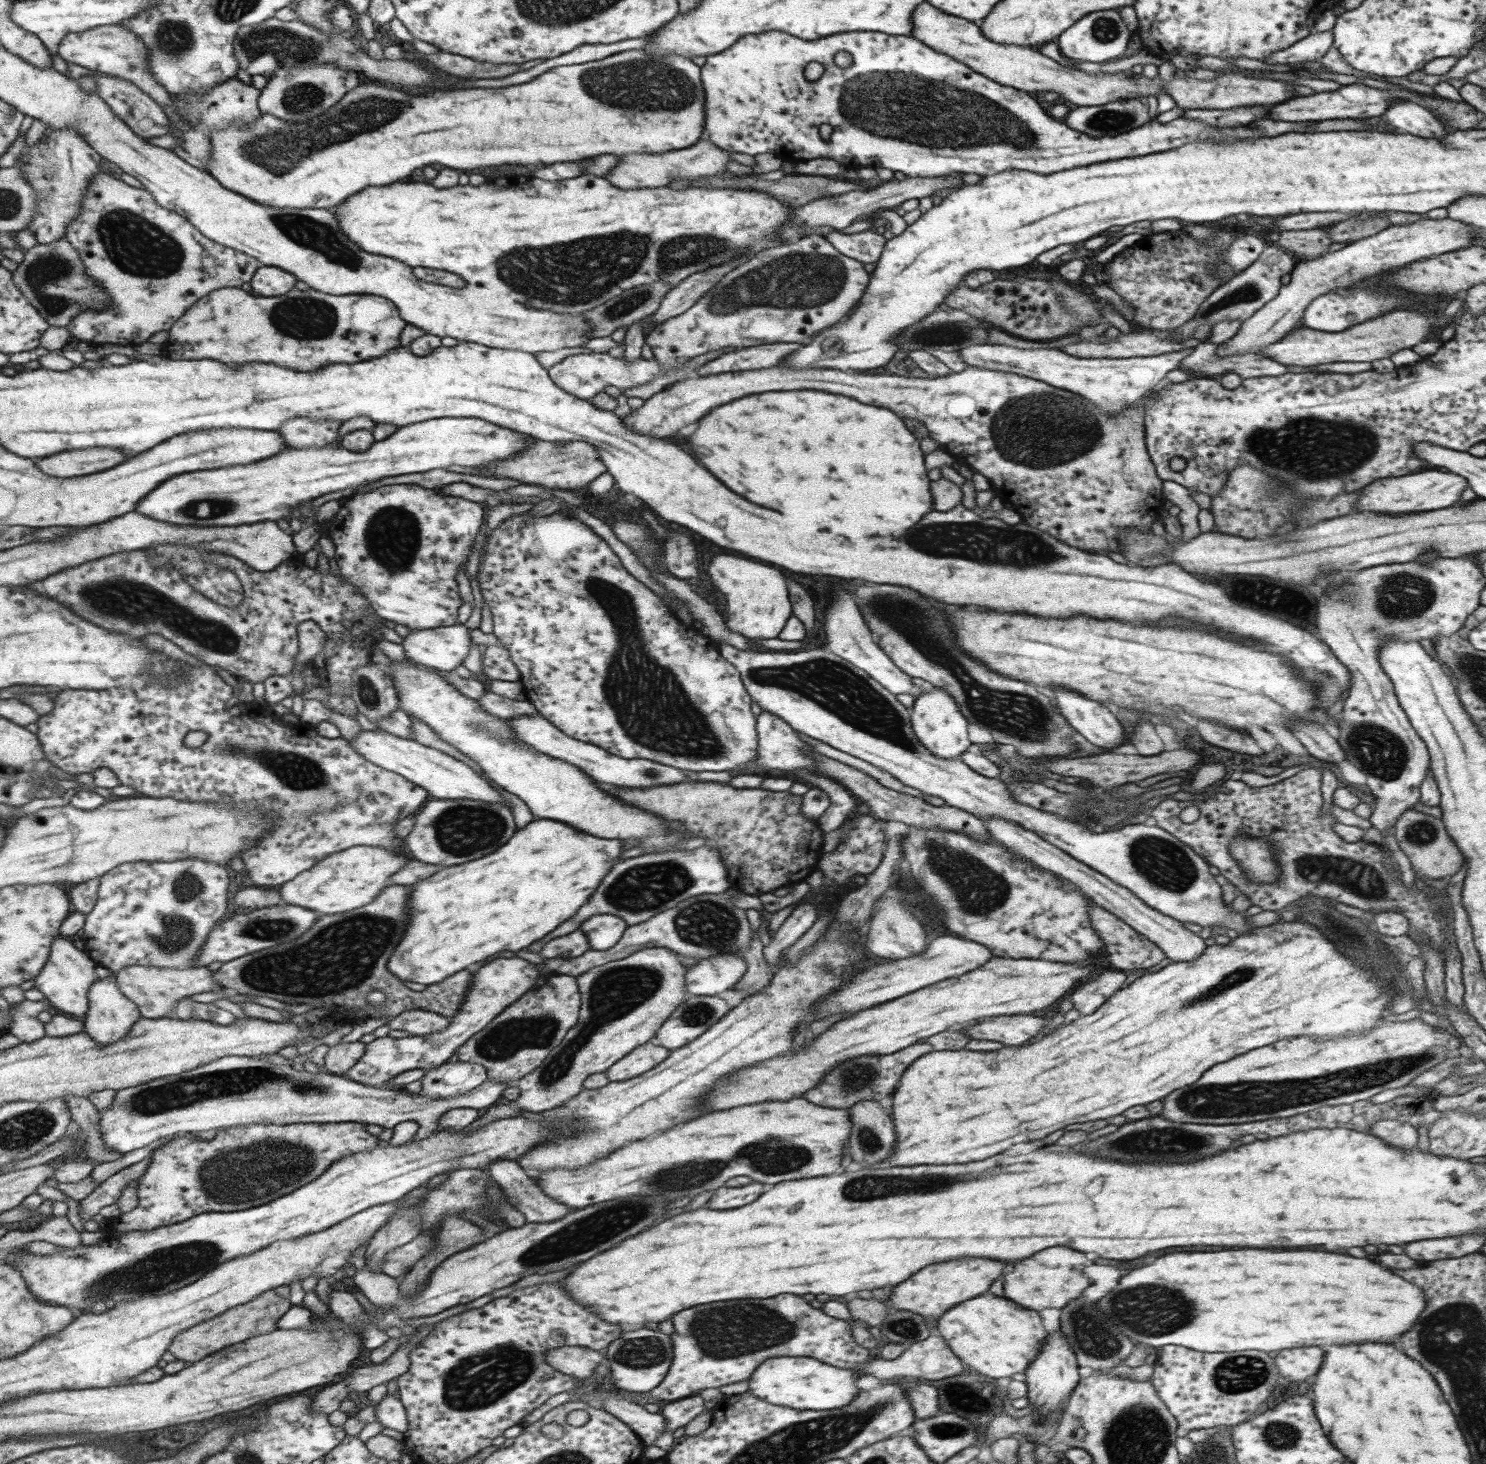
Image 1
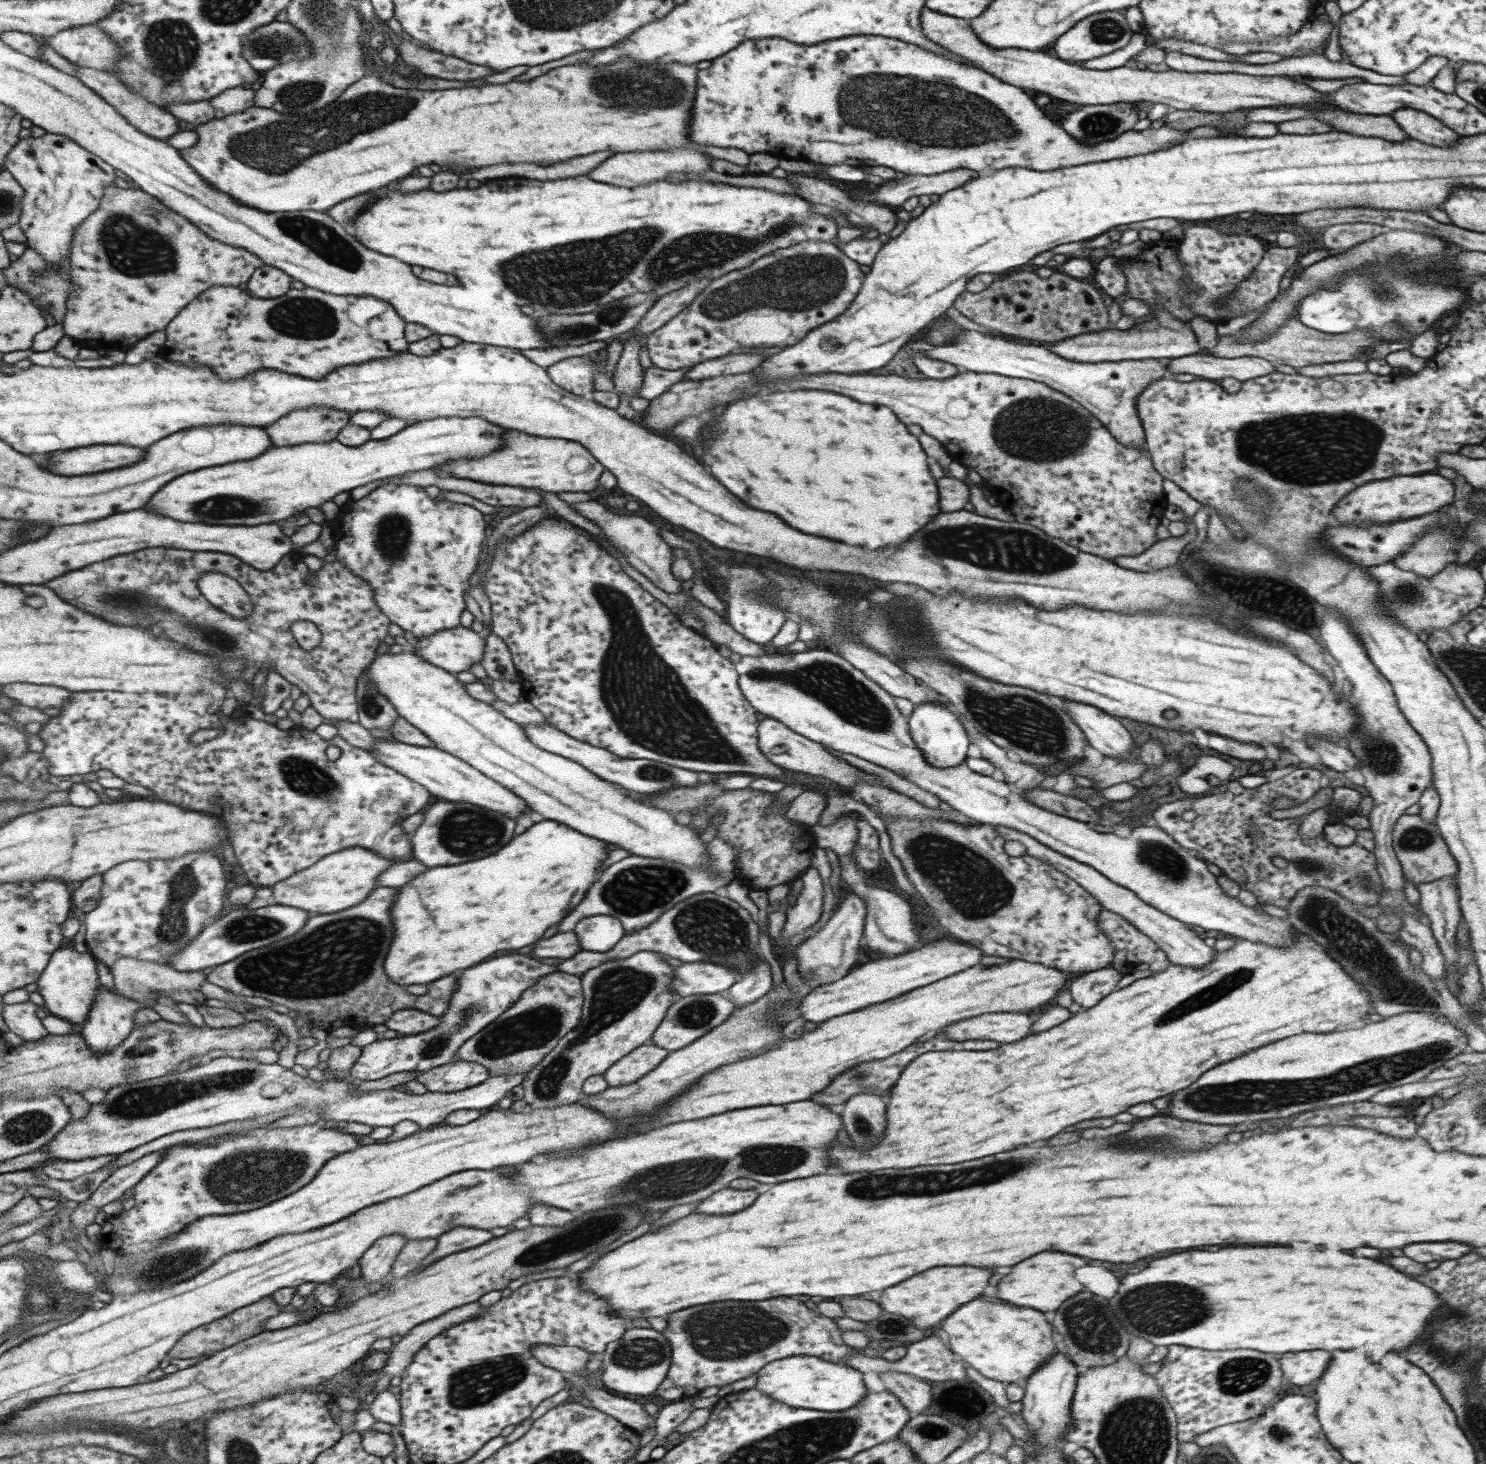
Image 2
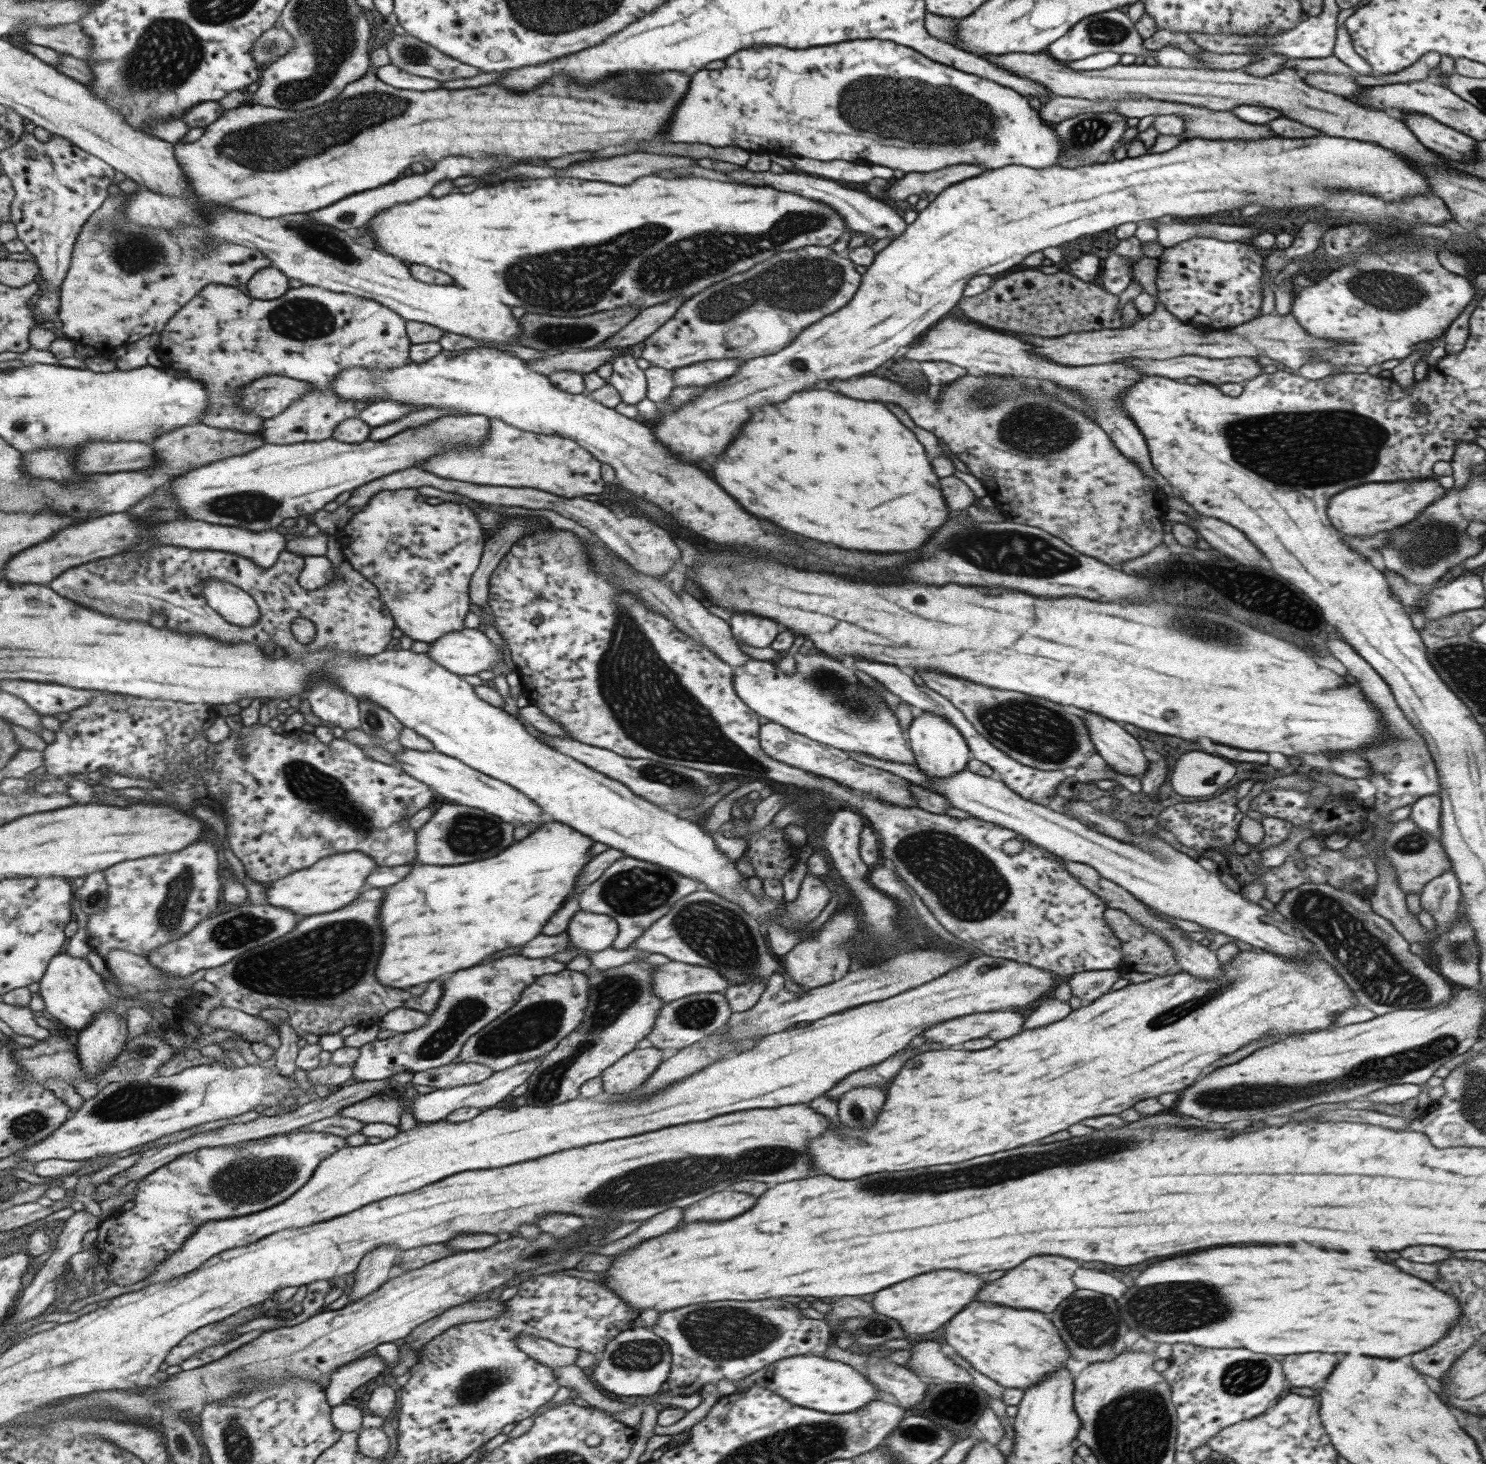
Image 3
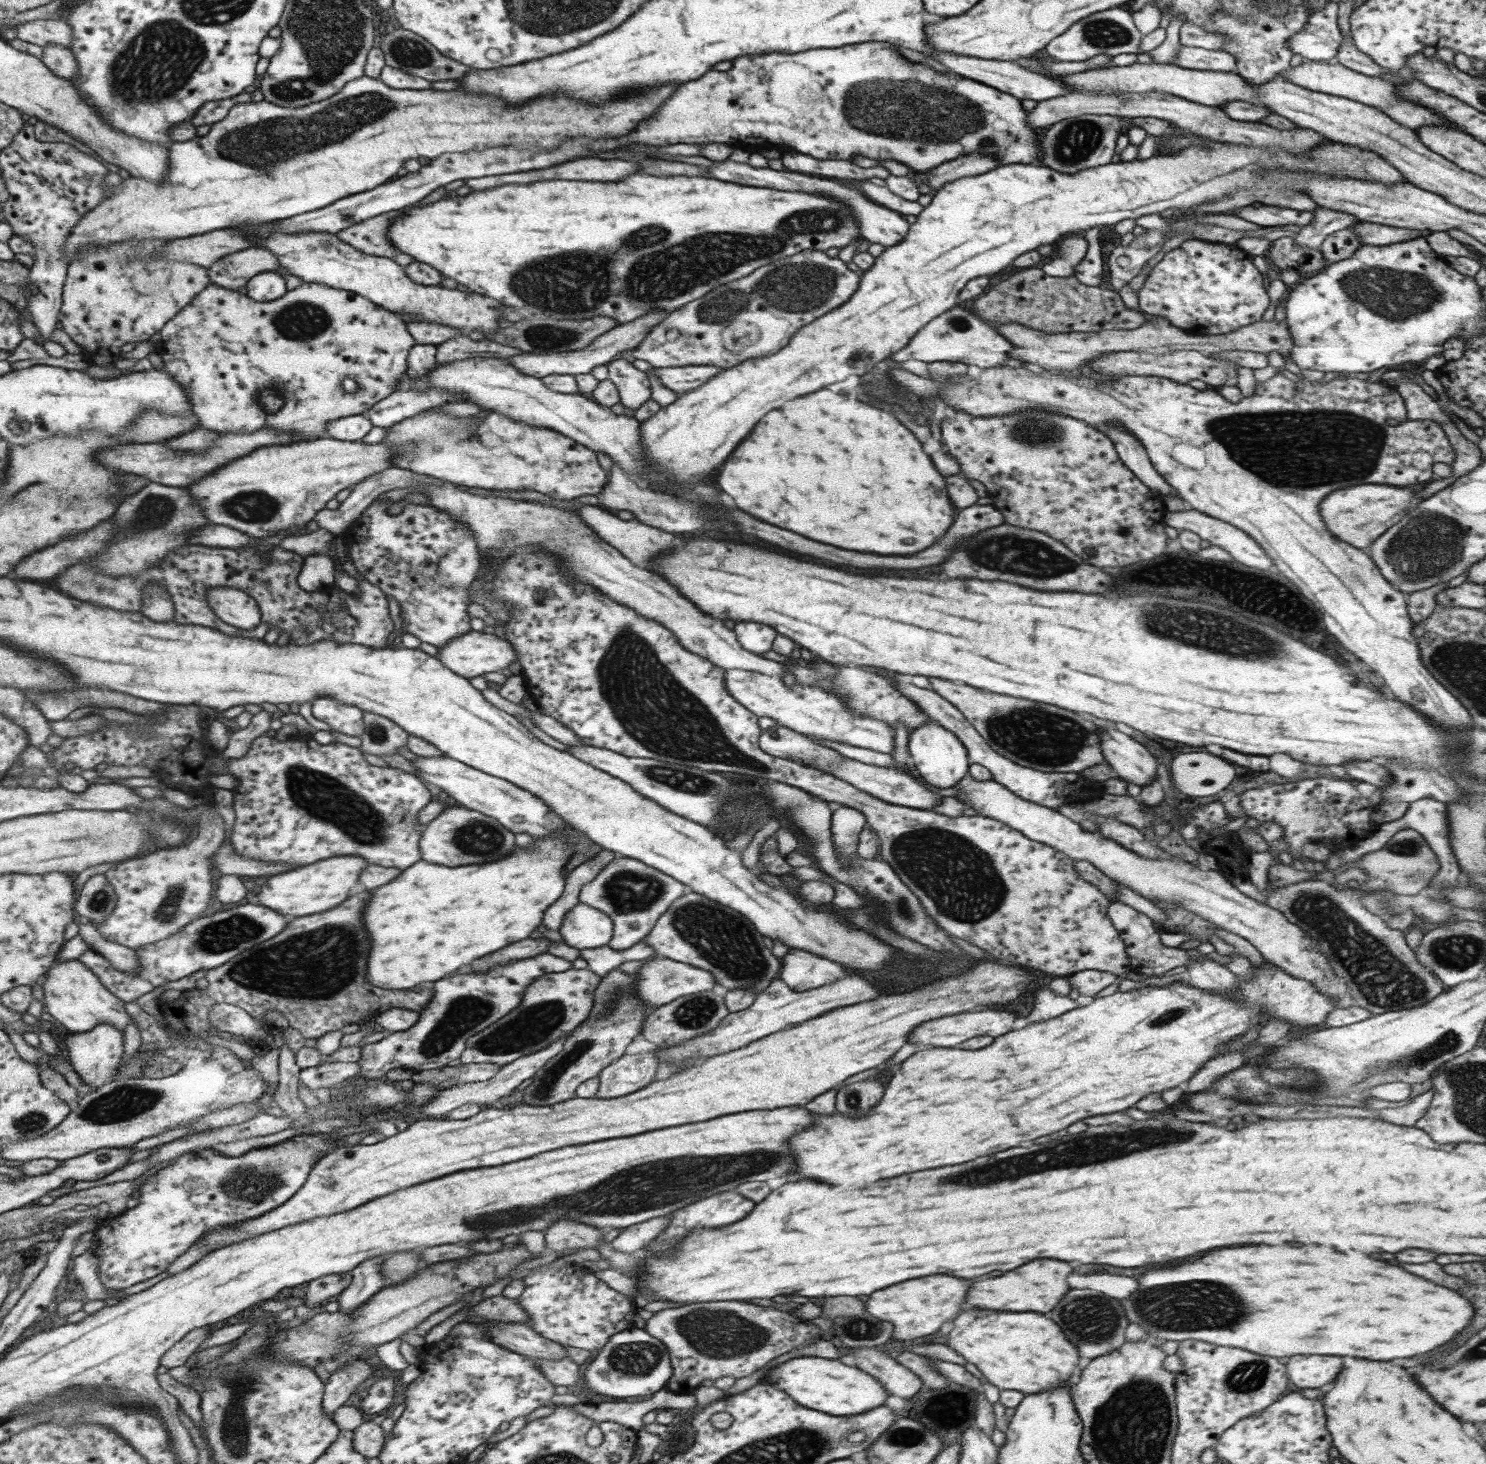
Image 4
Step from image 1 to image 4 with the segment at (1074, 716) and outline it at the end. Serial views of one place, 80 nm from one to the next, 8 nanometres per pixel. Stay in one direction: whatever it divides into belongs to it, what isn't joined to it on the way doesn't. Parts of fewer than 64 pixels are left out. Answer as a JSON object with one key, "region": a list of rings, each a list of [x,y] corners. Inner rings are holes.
{"region":[[[1101,726],[1100,742],[1104,762],[1117,777],[1139,787],[1157,777],[1154,756],[1113,726]]]}

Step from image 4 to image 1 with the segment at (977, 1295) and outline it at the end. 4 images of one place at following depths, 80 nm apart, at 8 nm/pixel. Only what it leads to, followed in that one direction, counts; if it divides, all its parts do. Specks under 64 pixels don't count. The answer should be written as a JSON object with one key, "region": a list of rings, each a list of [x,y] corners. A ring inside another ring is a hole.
{"region":[[[1065,1246],[1045,1248],[1025,1260],[1013,1264],[1013,1270],[1009,1274],[1005,1274],[1003,1296],[1007,1300],[1013,1300],[1019,1306],[1025,1306],[1031,1310],[1061,1308],[1069,1300],[1077,1298],[1083,1288],[1089,1286],[1089,1280],[1083,1276],[1083,1268],[1089,1264],[1091,1264],[1091,1260],[1087,1260],[1085,1254],[1081,1254],[1077,1250],[1071,1250]]]}

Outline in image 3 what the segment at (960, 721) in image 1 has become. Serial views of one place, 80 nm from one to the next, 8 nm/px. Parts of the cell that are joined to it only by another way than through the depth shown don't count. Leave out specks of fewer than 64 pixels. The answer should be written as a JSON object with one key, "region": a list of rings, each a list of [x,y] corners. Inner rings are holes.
{"region":[[[918,711],[917,718],[912,718],[906,732],[909,748],[913,751],[917,768],[925,776],[945,778],[966,768],[968,749],[965,739],[959,734],[957,727],[949,724],[941,716],[933,716],[925,711]]]}

